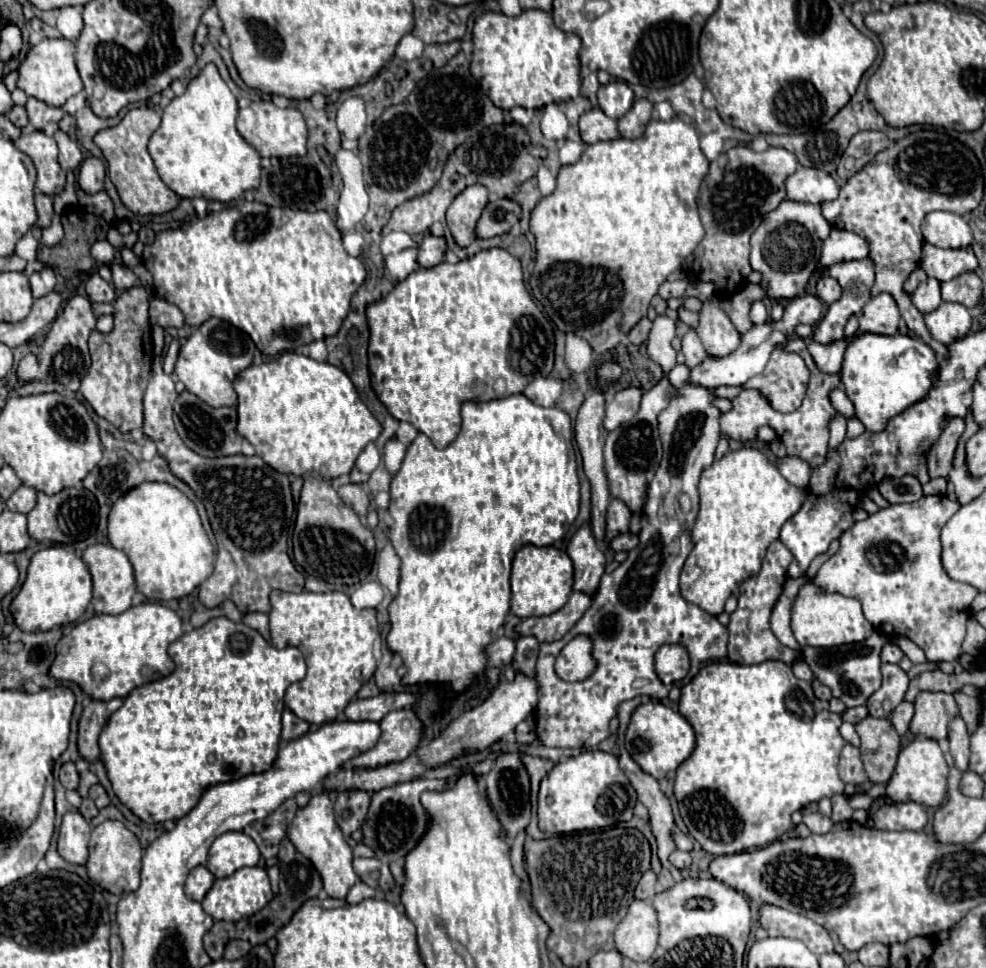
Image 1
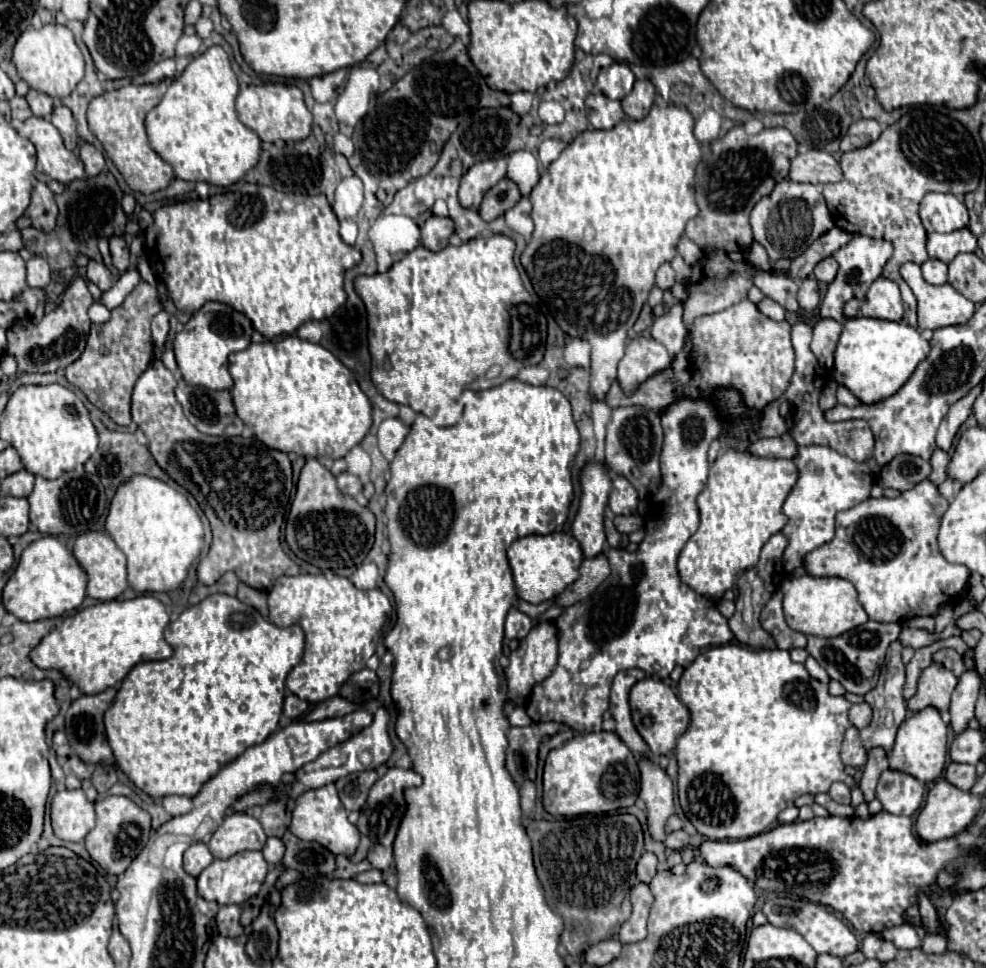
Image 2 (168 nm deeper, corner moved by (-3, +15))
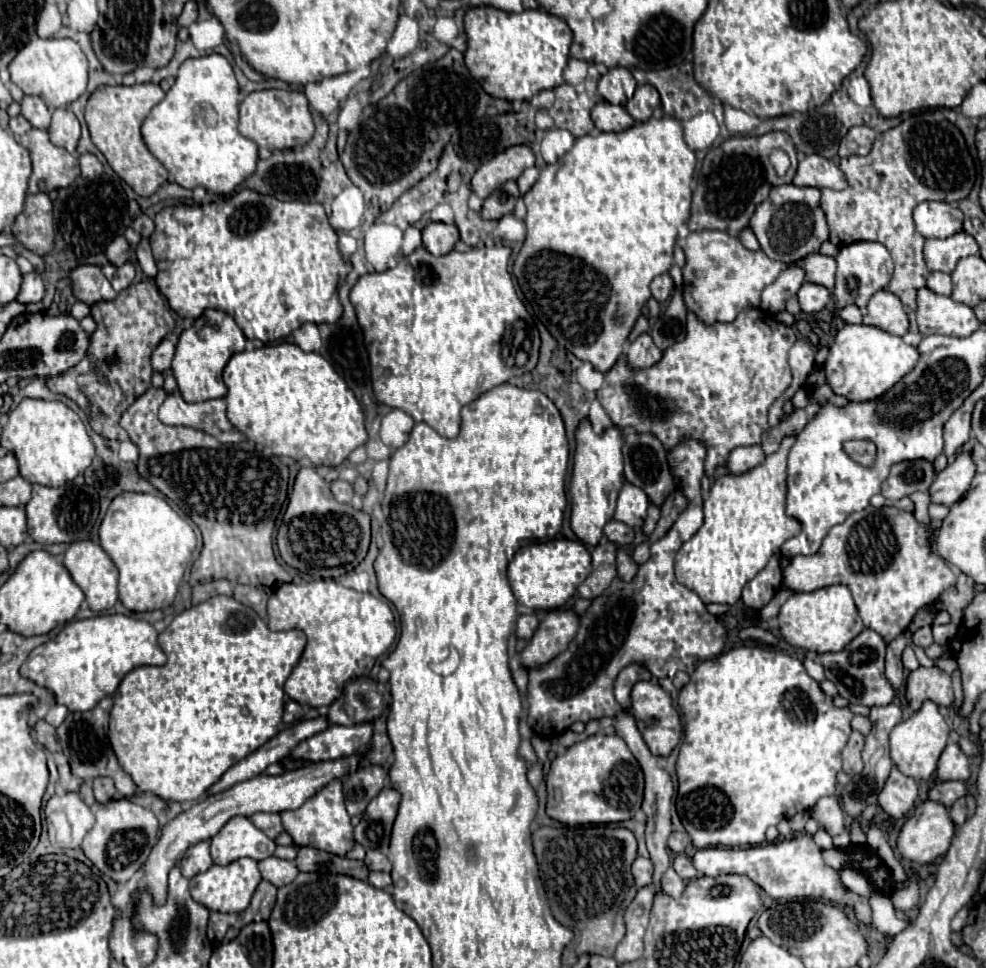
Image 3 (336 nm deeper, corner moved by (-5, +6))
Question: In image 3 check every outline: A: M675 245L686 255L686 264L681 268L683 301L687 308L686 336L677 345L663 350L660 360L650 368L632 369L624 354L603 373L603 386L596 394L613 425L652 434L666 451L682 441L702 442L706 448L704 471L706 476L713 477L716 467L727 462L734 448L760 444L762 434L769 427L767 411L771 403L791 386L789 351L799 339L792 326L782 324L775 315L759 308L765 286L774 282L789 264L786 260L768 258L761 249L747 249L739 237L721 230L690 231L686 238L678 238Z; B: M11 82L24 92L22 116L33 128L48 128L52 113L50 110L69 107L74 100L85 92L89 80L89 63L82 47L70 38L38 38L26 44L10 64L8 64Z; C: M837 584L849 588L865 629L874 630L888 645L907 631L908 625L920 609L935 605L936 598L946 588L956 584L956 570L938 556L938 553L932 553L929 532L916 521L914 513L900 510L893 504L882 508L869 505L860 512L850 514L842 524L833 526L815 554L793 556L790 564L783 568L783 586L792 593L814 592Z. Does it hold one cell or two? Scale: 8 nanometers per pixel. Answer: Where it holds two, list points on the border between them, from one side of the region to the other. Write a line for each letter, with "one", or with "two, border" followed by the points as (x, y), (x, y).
A: two, border (758, 307), (746, 307), (731, 321), (714, 323), (706, 323), (692, 311), (687, 311)
B: two, border (25, 95), (37, 95), (50, 109)
C: one

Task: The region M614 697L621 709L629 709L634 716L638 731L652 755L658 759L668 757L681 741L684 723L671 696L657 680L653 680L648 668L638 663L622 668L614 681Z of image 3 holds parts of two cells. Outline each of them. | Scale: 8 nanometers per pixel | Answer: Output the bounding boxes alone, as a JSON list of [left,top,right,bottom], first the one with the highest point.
[[614,664,653,709],[629,680,684,759]]

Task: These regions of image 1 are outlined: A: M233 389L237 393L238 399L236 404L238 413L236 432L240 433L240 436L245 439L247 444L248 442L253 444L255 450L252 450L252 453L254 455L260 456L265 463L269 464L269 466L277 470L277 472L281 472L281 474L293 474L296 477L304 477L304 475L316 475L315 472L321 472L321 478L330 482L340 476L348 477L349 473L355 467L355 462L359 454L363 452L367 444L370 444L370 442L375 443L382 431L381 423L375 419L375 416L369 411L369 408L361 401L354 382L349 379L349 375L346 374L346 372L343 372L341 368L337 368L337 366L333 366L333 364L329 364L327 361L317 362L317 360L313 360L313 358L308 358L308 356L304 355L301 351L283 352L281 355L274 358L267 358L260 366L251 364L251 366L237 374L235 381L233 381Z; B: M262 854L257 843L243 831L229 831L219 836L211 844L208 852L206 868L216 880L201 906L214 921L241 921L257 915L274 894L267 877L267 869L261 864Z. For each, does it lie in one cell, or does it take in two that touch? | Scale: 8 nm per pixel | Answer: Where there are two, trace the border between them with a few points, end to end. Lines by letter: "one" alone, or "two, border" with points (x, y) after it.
A: one
B: two, border (260, 864), (243, 866), (225, 877), (218, 877), (216, 879)

